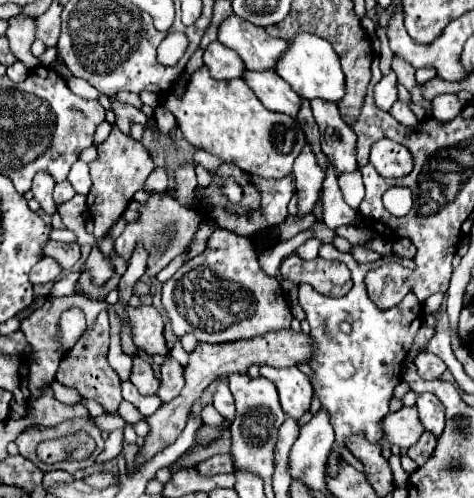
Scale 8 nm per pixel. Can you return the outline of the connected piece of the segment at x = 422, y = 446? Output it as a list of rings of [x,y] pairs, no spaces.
[[[424,431],[424,433],[420,435],[418,443],[408,449],[408,455],[416,461],[416,465],[424,465],[426,459],[432,455],[434,447],[436,447],[436,437],[434,437],[430,431]]]

